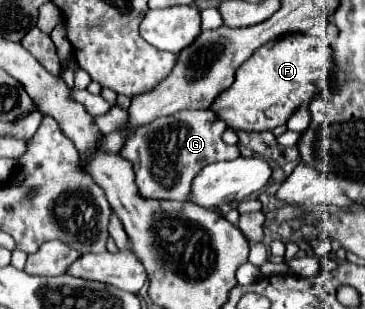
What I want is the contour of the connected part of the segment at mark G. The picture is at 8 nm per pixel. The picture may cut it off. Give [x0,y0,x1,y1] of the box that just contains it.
[120,110,240,202]

